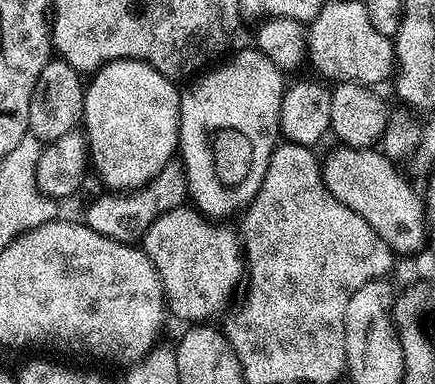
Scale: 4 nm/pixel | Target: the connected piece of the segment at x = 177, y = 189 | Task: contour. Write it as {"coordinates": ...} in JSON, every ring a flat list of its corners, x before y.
{"coordinates":[[172,161,152,177,145,187,137,188,129,193,106,193,94,199,86,207,84,222,96,233,108,237,112,241,137,244,148,233,152,221,172,209,183,206,187,202,186,170,181,162]]}

